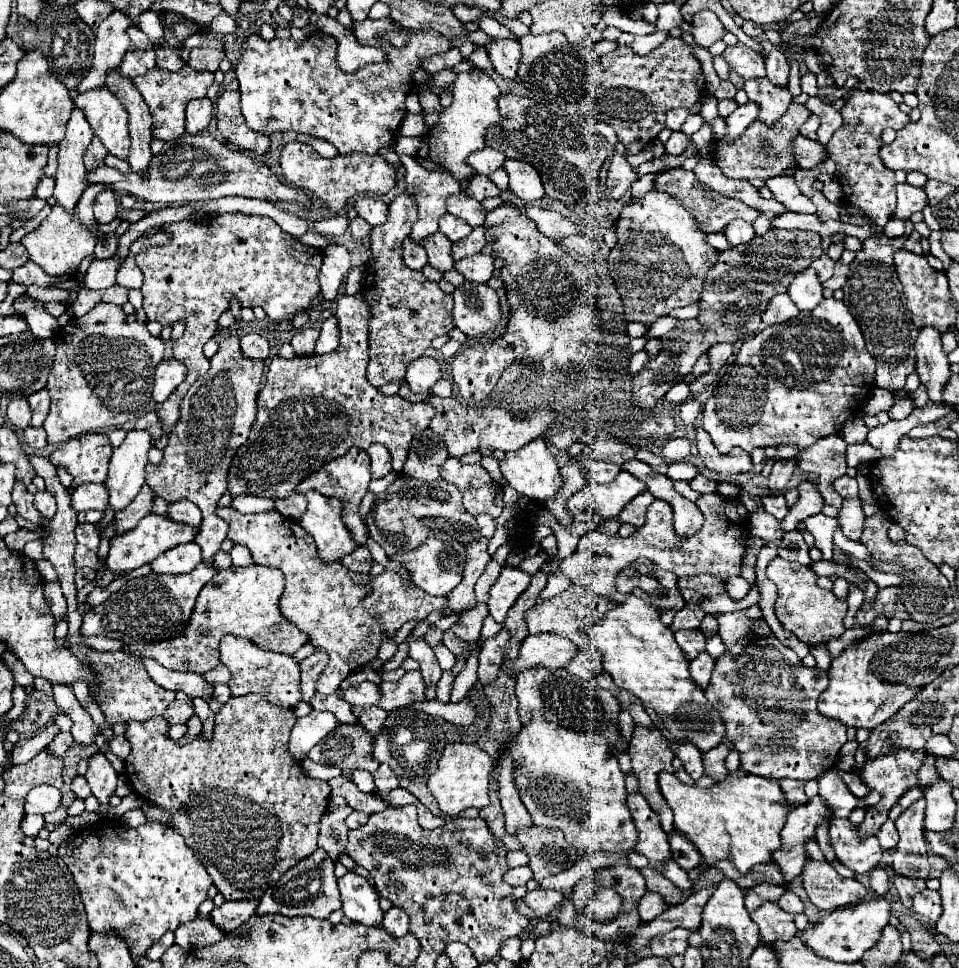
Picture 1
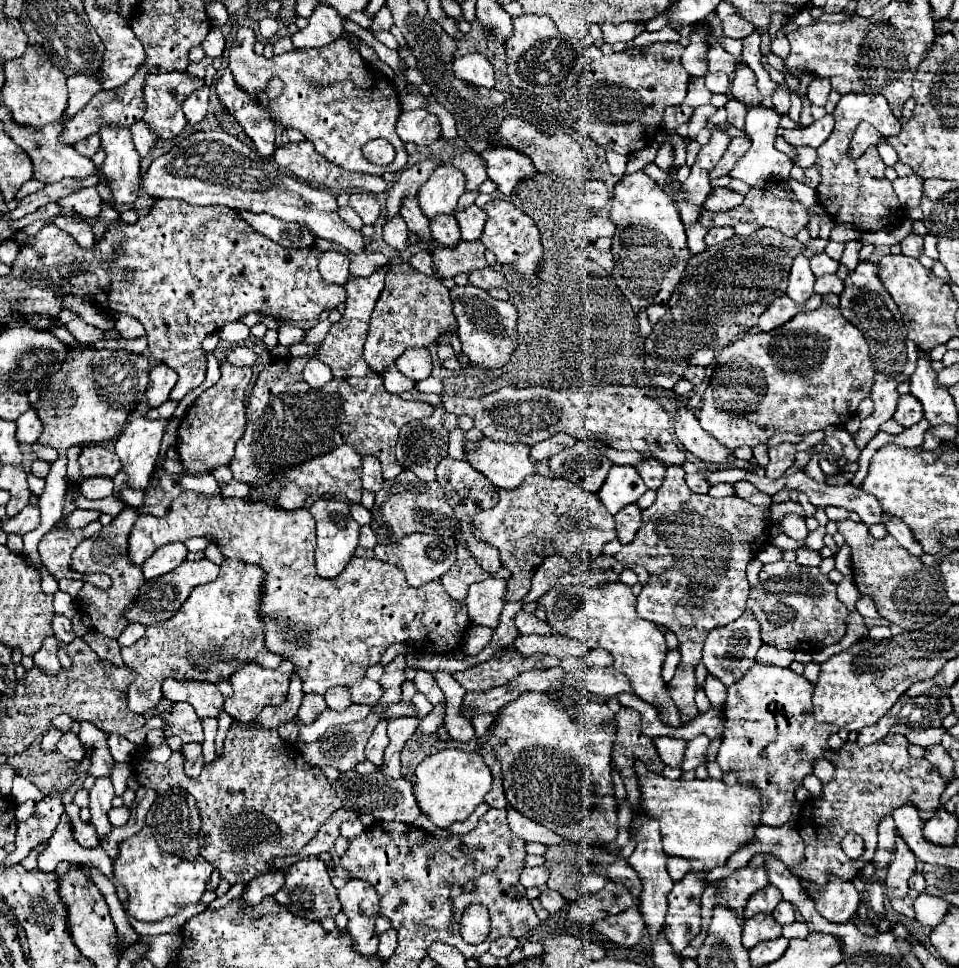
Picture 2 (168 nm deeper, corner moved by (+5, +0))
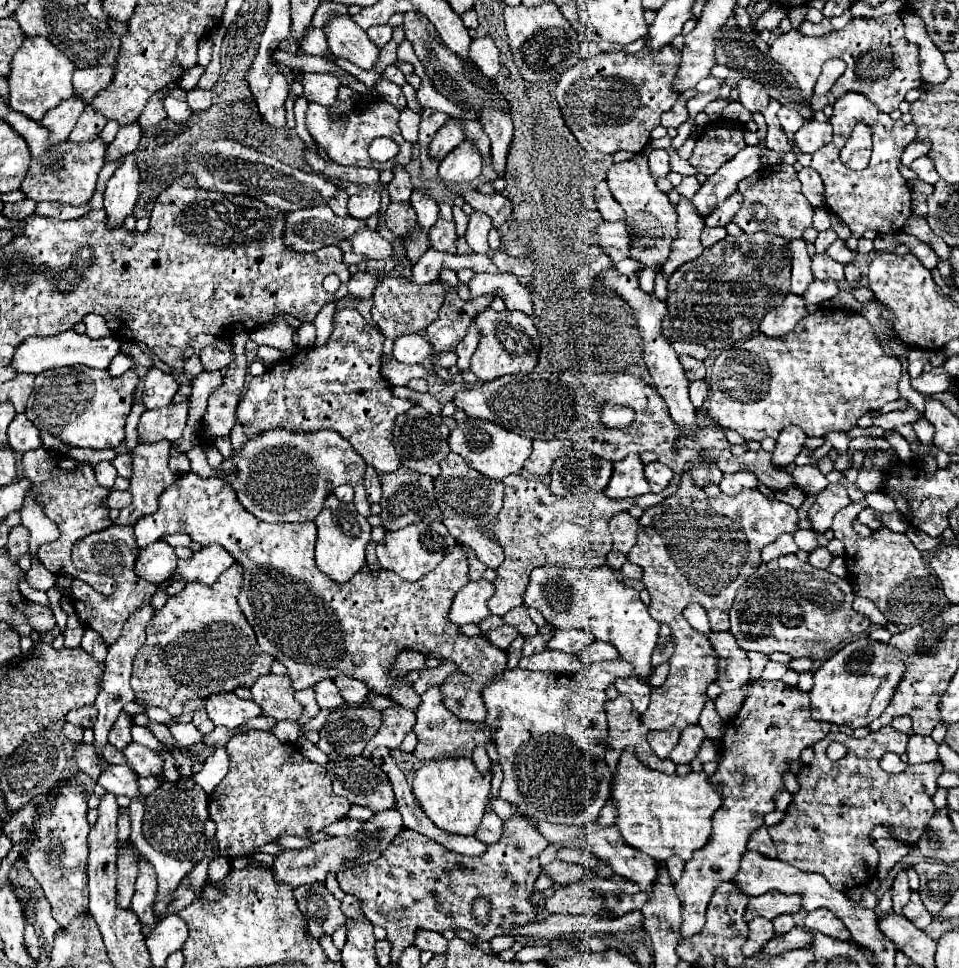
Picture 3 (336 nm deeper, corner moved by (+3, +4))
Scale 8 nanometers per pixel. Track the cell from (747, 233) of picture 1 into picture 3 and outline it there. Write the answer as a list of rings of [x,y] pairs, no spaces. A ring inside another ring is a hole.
[[[705,227],[703,229],[703,233],[701,233],[701,245],[703,247],[711,247],[711,245],[715,245],[717,241],[721,241],[721,239],[725,239],[727,237],[727,231],[725,231],[725,227]]]

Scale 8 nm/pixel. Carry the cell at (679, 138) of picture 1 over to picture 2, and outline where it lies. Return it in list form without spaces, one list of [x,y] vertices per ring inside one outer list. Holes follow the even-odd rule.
[[[665,141],[659,151],[657,151],[657,157],[655,157],[655,165],[659,169],[671,169],[673,165],[673,159],[675,159],[675,153],[673,153],[673,145],[669,141]]]

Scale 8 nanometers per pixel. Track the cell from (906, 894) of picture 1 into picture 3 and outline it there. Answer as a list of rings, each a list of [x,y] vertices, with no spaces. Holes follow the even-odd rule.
[[[917,891],[911,893],[911,901],[905,905],[903,915],[905,915],[915,927],[919,927],[921,931],[931,923],[931,915],[927,915],[927,911],[925,911],[925,907],[923,907]]]

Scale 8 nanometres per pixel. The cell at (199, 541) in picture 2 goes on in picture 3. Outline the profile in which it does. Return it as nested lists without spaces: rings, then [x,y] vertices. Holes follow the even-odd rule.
[[[173,533],[173,535],[163,535],[163,541],[169,543],[171,547],[191,547],[191,537],[183,533]]]

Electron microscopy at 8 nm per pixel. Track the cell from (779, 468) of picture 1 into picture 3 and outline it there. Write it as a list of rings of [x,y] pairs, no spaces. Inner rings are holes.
[[[785,427],[777,439],[775,451],[773,451],[773,463],[777,467],[785,467],[789,463],[795,461],[795,457],[801,453],[803,441],[805,441],[805,433],[799,427]]]

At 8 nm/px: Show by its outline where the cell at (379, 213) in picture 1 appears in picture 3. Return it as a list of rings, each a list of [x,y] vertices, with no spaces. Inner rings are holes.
[[[375,187],[361,189],[357,195],[351,195],[349,203],[347,203],[349,215],[357,217],[357,219],[369,219],[371,215],[375,215],[379,211],[379,207],[381,207],[381,197]]]

